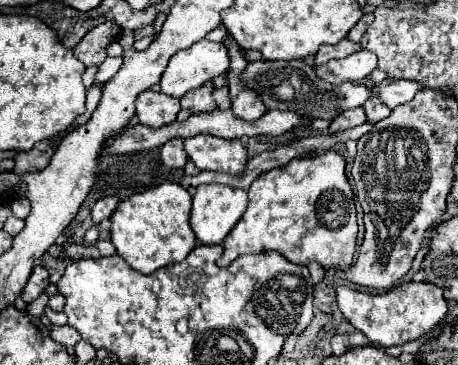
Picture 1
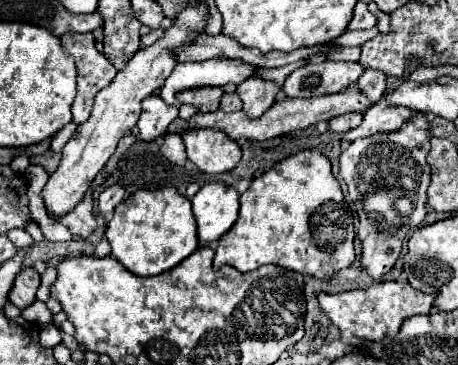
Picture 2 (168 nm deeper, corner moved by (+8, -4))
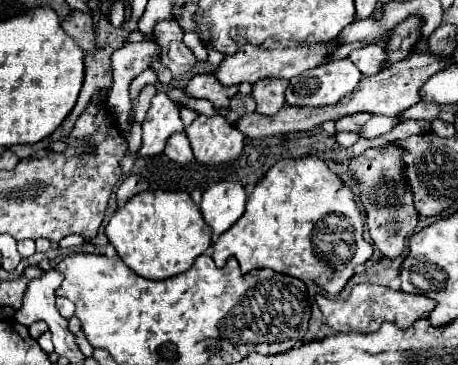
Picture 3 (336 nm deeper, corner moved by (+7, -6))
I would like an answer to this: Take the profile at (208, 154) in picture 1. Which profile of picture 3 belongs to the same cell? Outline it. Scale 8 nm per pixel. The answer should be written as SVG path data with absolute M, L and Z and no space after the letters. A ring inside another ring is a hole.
M199 114L191 126L185 128L193 154L199 162L231 162L243 150L245 136L227 122L225 116Z

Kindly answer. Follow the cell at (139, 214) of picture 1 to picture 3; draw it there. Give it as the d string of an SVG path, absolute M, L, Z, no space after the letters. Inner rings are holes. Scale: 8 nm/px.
M147 190L135 194L113 214L105 232L121 260L137 276L149 280L167 280L187 272L195 258L211 246L211 230L205 224L199 206L183 190Z

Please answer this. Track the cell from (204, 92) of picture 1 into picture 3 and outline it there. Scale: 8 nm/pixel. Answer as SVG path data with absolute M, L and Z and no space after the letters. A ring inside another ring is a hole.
M205 72L205 74L195 74L185 92L193 98L207 98L213 102L215 108L227 110L231 98L239 92L239 86L223 86L215 74Z

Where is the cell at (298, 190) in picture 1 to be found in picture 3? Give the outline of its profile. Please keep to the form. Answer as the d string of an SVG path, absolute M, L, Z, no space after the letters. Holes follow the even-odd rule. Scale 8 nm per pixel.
M317 156L275 162L249 196L241 222L233 224L213 244L213 260L219 268L229 256L239 260L241 272L271 268L279 274L311 280L331 296L337 296L355 266L367 262L373 246L363 238L363 218L355 196L343 180Z

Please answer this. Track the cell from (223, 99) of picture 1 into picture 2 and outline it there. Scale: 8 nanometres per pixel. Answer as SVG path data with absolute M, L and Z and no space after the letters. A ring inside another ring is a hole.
M224 94L220 100L220 110L224 110L224 112L240 110L240 98L236 94Z

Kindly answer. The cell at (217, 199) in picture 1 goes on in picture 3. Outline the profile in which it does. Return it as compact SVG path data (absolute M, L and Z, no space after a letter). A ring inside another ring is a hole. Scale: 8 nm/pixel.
M219 182L203 192L201 214L211 226L213 234L219 236L229 230L245 212L247 194L239 182Z

